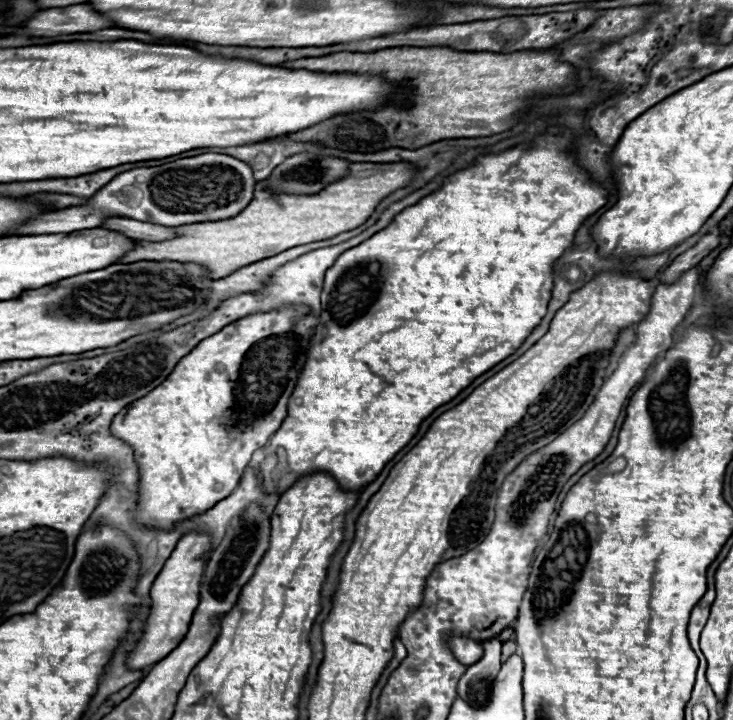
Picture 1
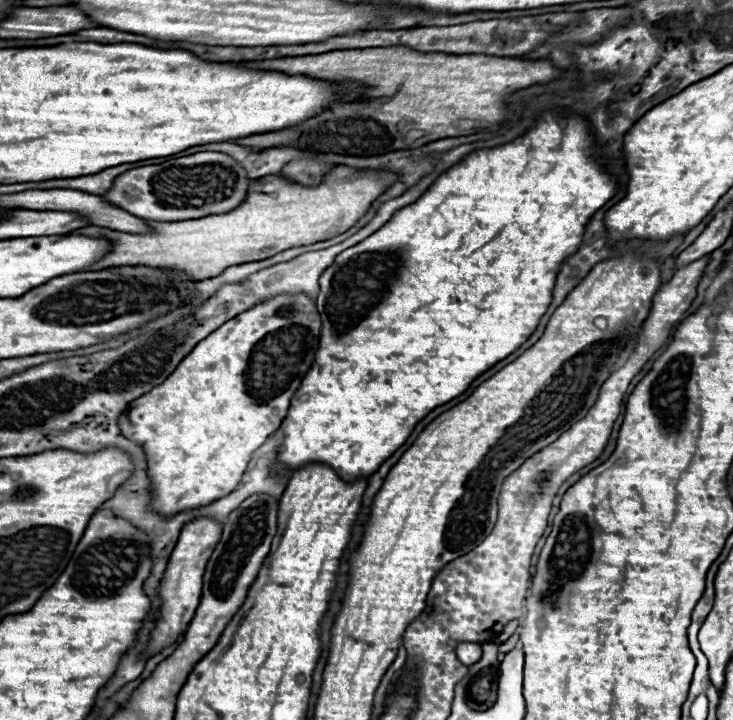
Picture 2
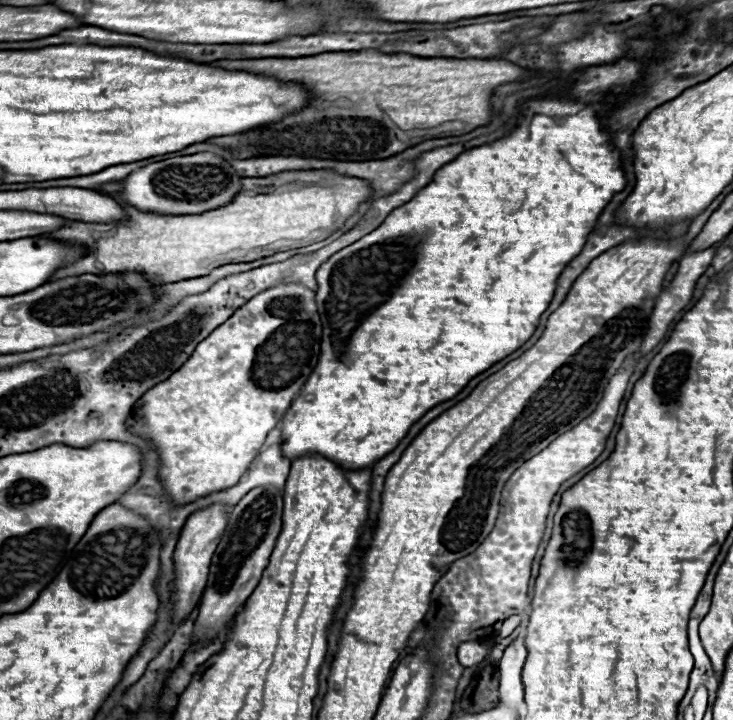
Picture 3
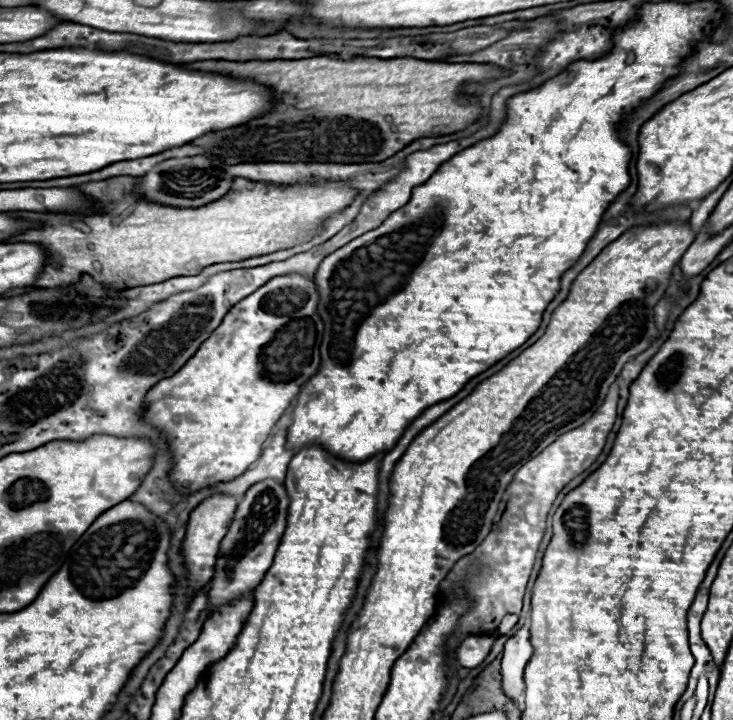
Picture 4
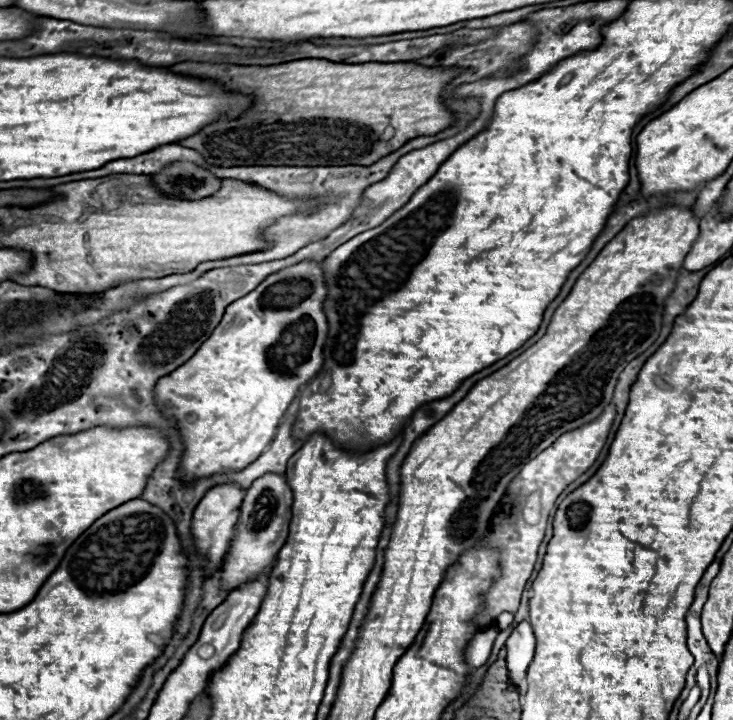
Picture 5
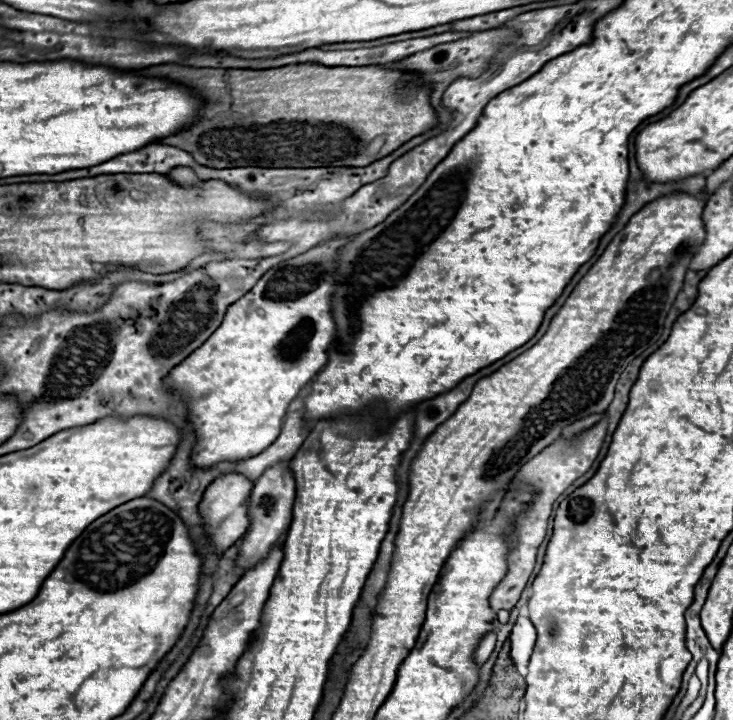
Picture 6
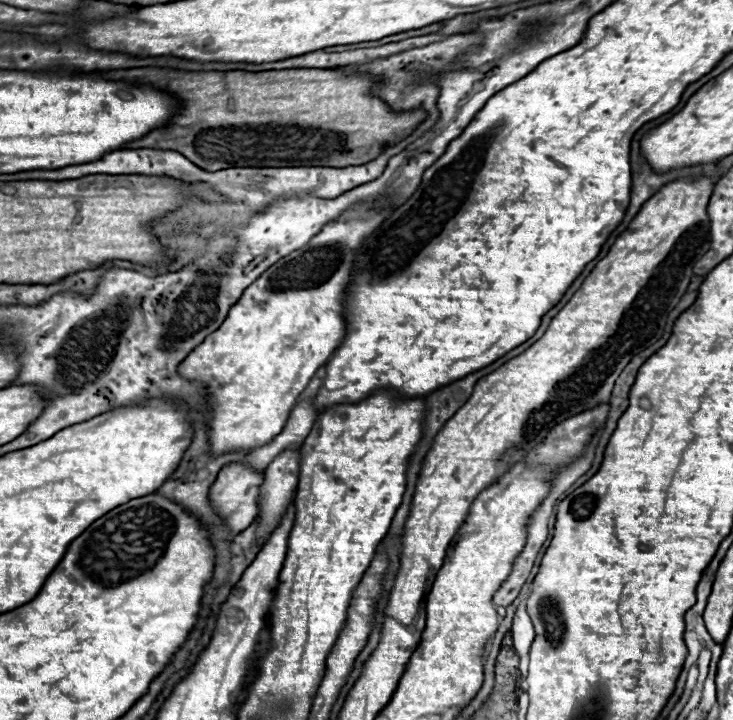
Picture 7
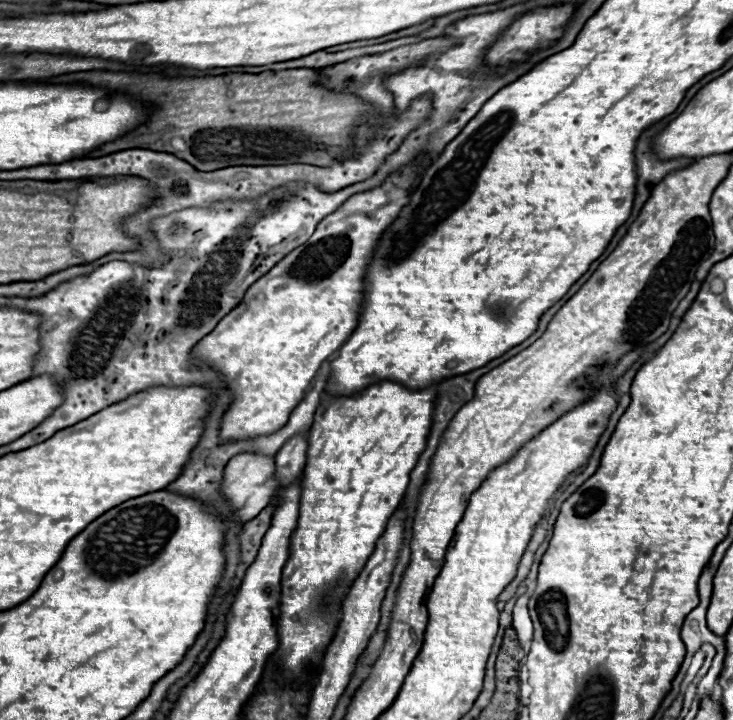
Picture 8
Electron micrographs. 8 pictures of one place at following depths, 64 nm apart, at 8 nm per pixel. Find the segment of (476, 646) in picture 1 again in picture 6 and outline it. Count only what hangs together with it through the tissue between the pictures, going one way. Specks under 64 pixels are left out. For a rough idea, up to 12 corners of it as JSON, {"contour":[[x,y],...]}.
{"contour":[[489,632],[480,640],[474,658],[482,666],[495,648],[496,633]]}

